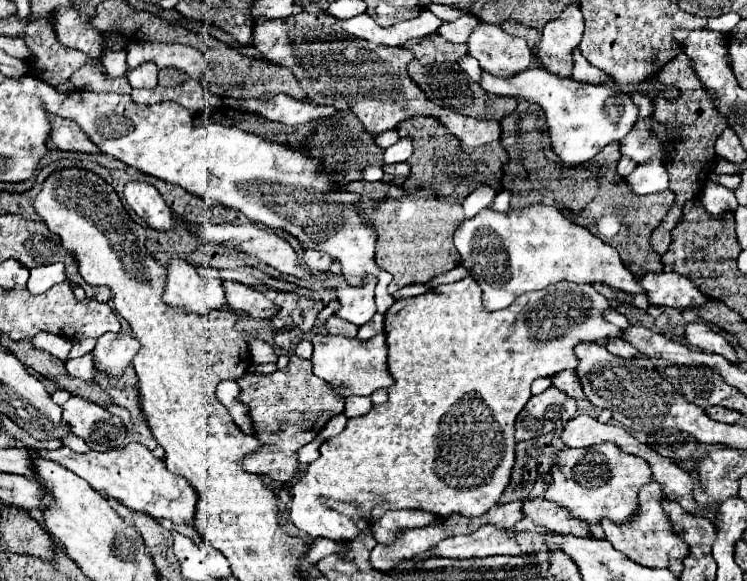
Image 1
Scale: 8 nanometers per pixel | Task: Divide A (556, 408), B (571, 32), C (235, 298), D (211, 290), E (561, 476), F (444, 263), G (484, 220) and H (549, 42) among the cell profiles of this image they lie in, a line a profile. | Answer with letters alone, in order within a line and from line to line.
A
B H
C
D
E
F
G

